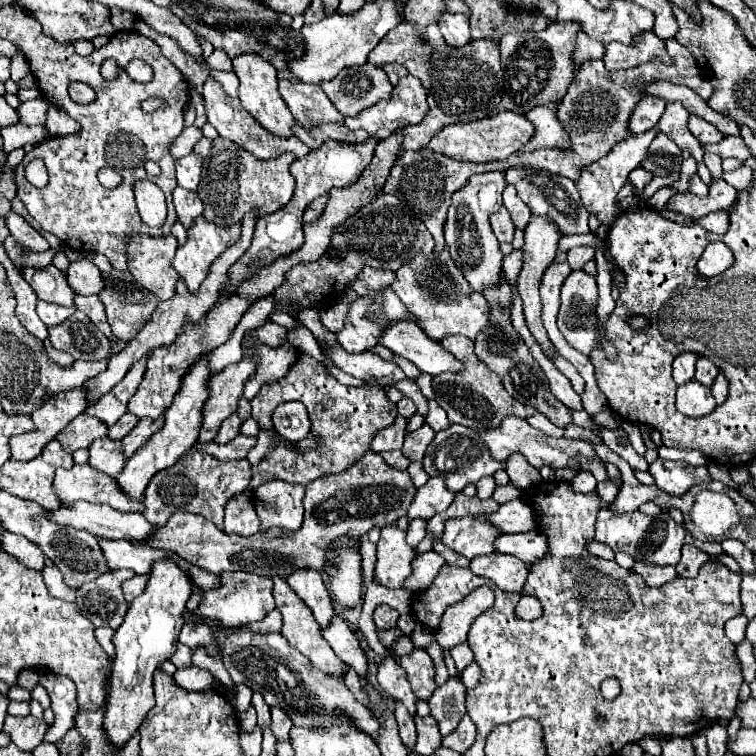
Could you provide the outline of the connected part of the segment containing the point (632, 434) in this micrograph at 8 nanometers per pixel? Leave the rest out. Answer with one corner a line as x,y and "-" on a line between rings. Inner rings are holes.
623,421
623,423
621,423
621,427
627,431
627,435
629,435
629,441
631,441
633,449
637,451
637,455
645,455
647,447
645,447
645,443
643,443
643,437
641,437
641,431
639,431
639,427
637,427
635,423
627,423
627,421

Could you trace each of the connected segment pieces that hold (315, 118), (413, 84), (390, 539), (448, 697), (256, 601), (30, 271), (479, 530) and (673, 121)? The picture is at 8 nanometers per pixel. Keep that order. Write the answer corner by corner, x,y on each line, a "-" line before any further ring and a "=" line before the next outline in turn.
279,81
279,93
303,127
315,127
317,123
343,123
343,115
319,85
=
407,75
399,81
397,89
393,89
393,95
389,101
381,99
377,105
361,111
361,115
357,117
345,117
345,125
351,131
357,129
365,129
369,135
377,135
379,139
389,137
395,129
413,125
413,123
421,123
423,117
427,115
429,107
427,107
427,95
425,95
425,87
421,87
421,83
417,83
417,79
413,79
413,75
=
397,525
383,527
381,539
377,543
377,567
375,567
379,583
389,589
401,587
403,581
411,575
411,561
415,557
417,551
405,541
405,531
401,531
=
451,676
447,683
438,686
433,691
433,697
429,699
429,709
431,717
439,725
439,733
445,737
455,731
459,725
461,717
465,715
463,703
453,703
455,701
465,701
465,685
461,683
459,677
=
225,573
221,575
221,587
217,591
203,591
201,607
197,607
197,619
213,619
223,627
239,627
253,621
261,621
269,611
275,609
273,581
269,577
253,573
=
47,265
45,269
21,267
21,273
39,299
57,303
57,305
65,305
65,307
73,307
75,293
65,283
65,273
61,273
57,267
53,267
53,265
=
463,517
463,519
449,519
445,521
445,533
441,541
465,555
467,559
473,559
477,555
491,555
495,553
495,539
501,535
501,529
489,523
485,517
=
667,103
665,113
659,119
657,127
661,133
671,137
679,149
687,149
691,153
691,157
701,161
703,159
703,147
691,135
689,127
687,127
687,117
689,117
689,113
681,103

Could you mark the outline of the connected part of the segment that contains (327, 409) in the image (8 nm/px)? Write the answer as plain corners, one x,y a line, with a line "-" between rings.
299,353
297,361
291,365
289,373
283,379
265,383
259,393
251,399
251,417
259,423
261,429
273,431
271,415
277,409
277,405
285,401
301,401
307,407
309,419
311,419
311,433
317,437
319,445
301,451
295,445
273,445
269,447
269,453
261,459
259,465
253,465
253,477
247,487
247,495
251,495
259,485
281,479
287,483
299,483
307,485
319,477
335,475
357,463
357,459
363,457
365,451
371,449
371,441
377,435
377,431
393,425
397,413
395,403
389,401
387,393
383,387
371,387
371,385
361,385
361,387
347,387
341,385
327,369
315,361
307,353

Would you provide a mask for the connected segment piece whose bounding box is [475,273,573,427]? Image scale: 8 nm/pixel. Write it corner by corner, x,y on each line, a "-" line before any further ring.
501,273
501,281
497,287
485,287
483,297
489,303
489,325
483,327
477,337
475,337
475,355
483,361
489,363
489,367
493,369
493,373
501,375
503,387
507,389
507,393
511,397
515,397
521,403
533,405
539,413
543,413
553,425
557,427
567,427
571,425
571,411
563,405
557,403
557,399
553,397
553,393
549,391
549,383
547,377
543,373
543,369
539,367
539,363
531,357
529,347
525,345
525,341
521,339
521,335
515,331
515,327
511,325
511,311
509,311
509,303
513,301
513,289
511,285
505,281
505,273

